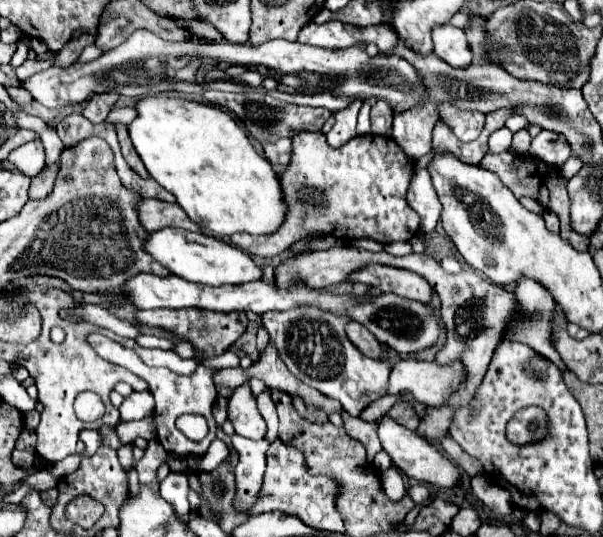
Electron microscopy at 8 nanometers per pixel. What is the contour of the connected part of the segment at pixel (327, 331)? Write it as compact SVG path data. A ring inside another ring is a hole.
M302 305L302 309L290 309L284 313L262 315L262 325L270 335L270 343L278 349L278 355L290 373L302 383L340 401L344 411L348 411L352 417L358 417L368 401L376 401L384 395L390 363L362 355L346 337L346 323L350 323L350 317L322 313L322 309L310 309L310 305ZM364 393L372 393L372 397L362 399Z

